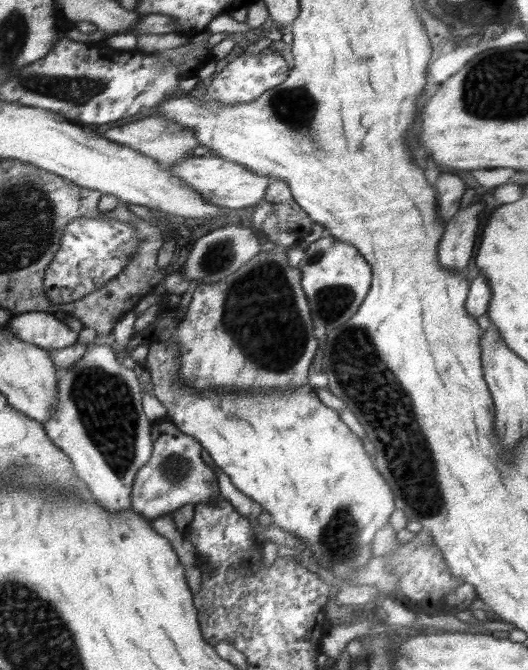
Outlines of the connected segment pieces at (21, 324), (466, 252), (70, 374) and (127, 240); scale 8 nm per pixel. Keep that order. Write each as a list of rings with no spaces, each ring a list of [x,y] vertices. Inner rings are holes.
[[[36,311],[12,317],[4,327],[22,341],[32,343],[44,350],[72,346],[77,342],[79,334],[56,319],[53,314]]]
[[[474,202],[458,210],[454,218],[448,221],[439,243],[438,261],[442,267],[466,271],[476,246],[484,210],[486,210],[484,202]]]
[[[110,341],[90,344],[86,353],[58,376],[58,403],[54,413],[44,421],[48,438],[64,452],[75,474],[84,481],[92,498],[108,511],[124,511],[132,505],[131,490],[136,474],[151,458],[152,421],[142,411],[141,385],[132,369],[122,365],[120,353]]]
[[[83,217],[70,222],[64,230],[61,248],[46,268],[43,285],[46,297],[52,303],[66,304],[106,286],[122,272],[137,252],[137,236],[134,226],[124,221],[108,221],[104,218]]]

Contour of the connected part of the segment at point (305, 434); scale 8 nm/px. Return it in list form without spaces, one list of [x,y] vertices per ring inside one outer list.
[[[179,306],[162,308],[156,320],[143,330],[136,331],[122,349],[150,372],[152,395],[166,408],[169,428],[194,437],[240,492],[269,512],[278,527],[292,531],[300,541],[304,541],[322,568],[332,570],[334,576],[352,584],[352,571],[364,567],[372,559],[375,534],[390,522],[390,515],[395,510],[393,492],[374,466],[362,440],[342,422],[337,410],[322,404],[314,386],[308,382],[294,389],[262,389],[242,393],[214,389],[198,391],[178,383],[178,343],[168,340],[184,321],[185,313],[179,309]]]

